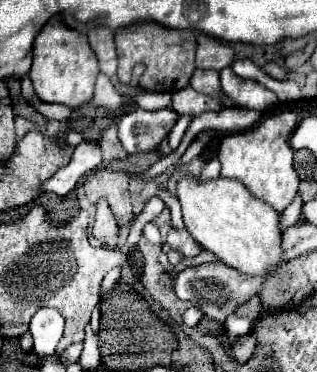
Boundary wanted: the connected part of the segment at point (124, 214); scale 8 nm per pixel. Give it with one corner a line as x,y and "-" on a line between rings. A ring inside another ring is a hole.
99,169
85,179
83,191
87,199
95,205
99,199
105,199
119,223
119,227
129,225
133,219
133,205
129,195
129,177
121,171

